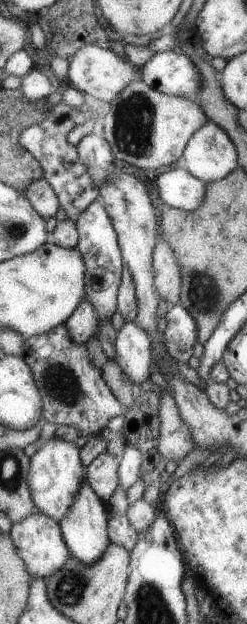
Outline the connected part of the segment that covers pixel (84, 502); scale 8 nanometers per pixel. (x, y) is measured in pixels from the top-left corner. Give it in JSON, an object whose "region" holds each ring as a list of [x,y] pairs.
{"region":[[[83,471],[83,481],[74,496],[72,505],[58,521],[62,539],[68,548],[69,555],[76,558],[76,561],[87,566],[94,564],[111,543],[107,534],[107,519],[109,518],[107,513],[107,503],[103,502],[92,491],[90,484],[85,480]]]}

